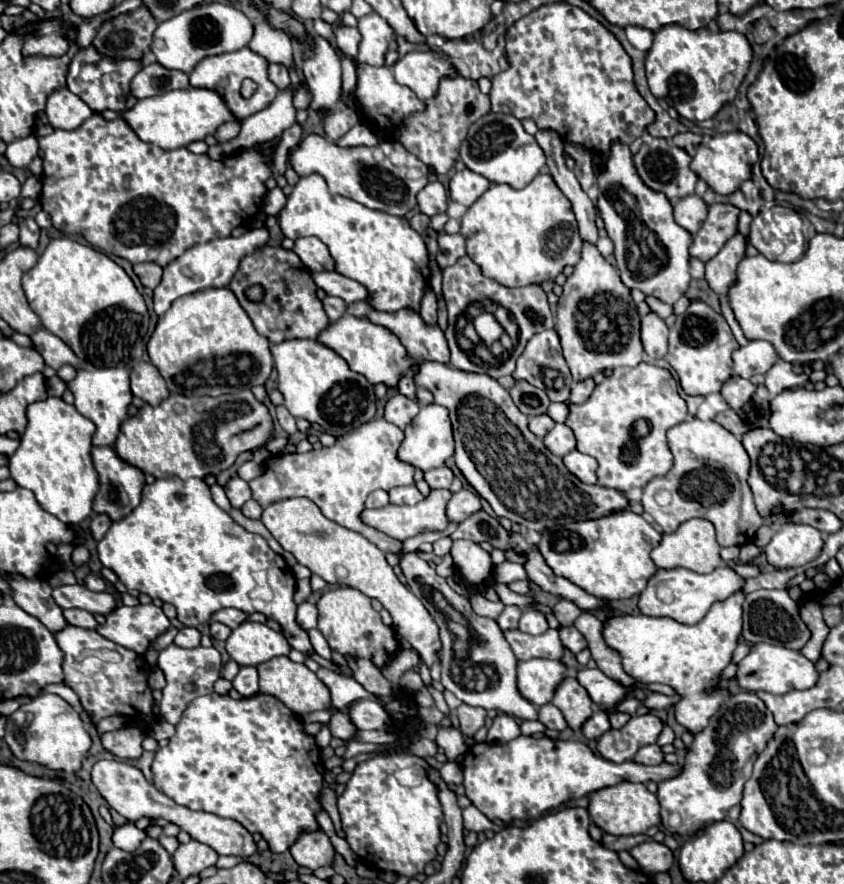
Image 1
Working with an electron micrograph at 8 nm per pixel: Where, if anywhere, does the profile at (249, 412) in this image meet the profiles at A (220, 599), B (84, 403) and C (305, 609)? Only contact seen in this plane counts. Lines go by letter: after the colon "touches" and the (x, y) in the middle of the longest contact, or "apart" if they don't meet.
A: touches (180, 477)
B: touches (118, 430)
C: apart

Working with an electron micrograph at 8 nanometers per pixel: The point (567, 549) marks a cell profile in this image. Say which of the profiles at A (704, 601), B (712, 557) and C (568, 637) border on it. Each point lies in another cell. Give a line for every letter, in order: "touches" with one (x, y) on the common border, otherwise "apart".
A: touches (648, 582)
B: touches (652, 550)
C: apart

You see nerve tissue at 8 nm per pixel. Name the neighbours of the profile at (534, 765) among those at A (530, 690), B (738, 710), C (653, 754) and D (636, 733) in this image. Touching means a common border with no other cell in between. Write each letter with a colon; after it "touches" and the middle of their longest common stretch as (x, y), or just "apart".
A: apart
B: touches (673, 775)
C: touches (647, 765)
D: touches (613, 761)

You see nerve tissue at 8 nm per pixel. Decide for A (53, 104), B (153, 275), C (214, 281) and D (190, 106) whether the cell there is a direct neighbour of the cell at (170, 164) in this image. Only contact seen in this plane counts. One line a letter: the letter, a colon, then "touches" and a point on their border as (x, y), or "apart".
A: touches (75, 127)
B: touches (149, 261)
C: touches (195, 245)
D: touches (148, 141)

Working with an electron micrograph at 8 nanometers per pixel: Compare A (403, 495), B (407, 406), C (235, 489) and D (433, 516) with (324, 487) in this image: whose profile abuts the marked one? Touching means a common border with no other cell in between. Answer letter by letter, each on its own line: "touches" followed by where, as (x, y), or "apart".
A: touches (401, 485)
B: touches (392, 423)
C: touches (250, 489)
D: touches (376, 528)

